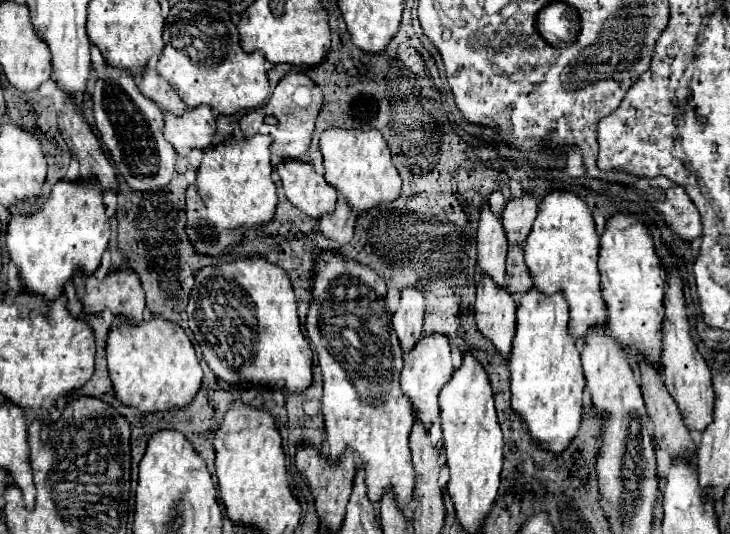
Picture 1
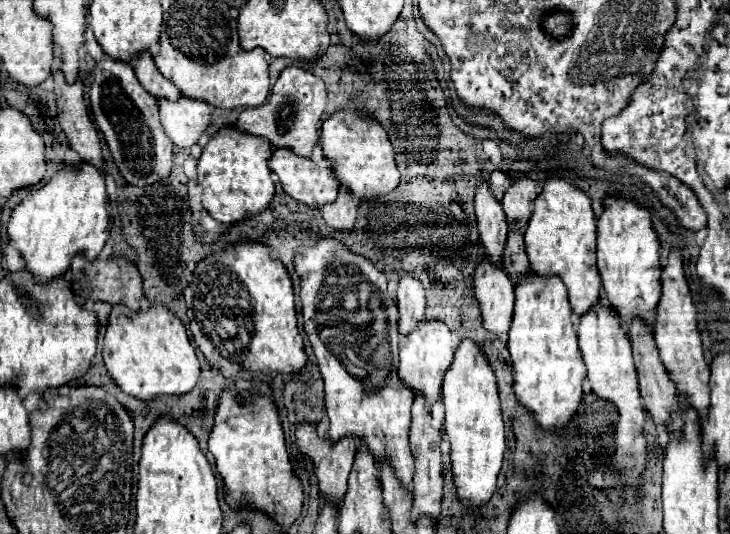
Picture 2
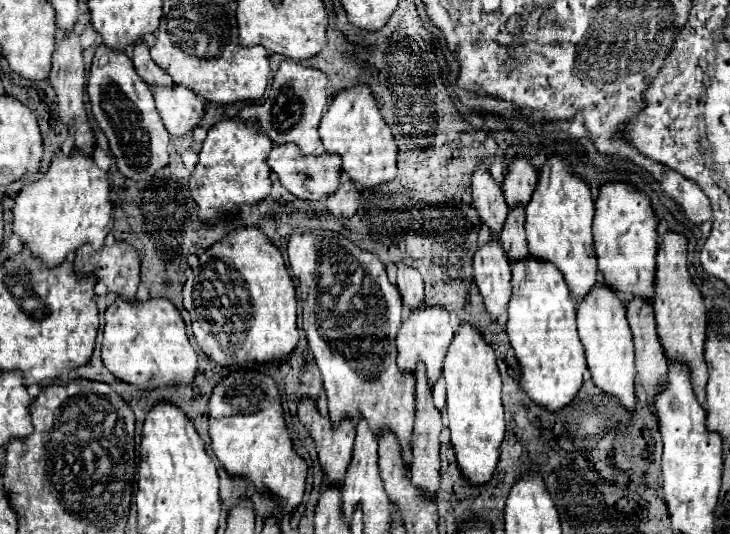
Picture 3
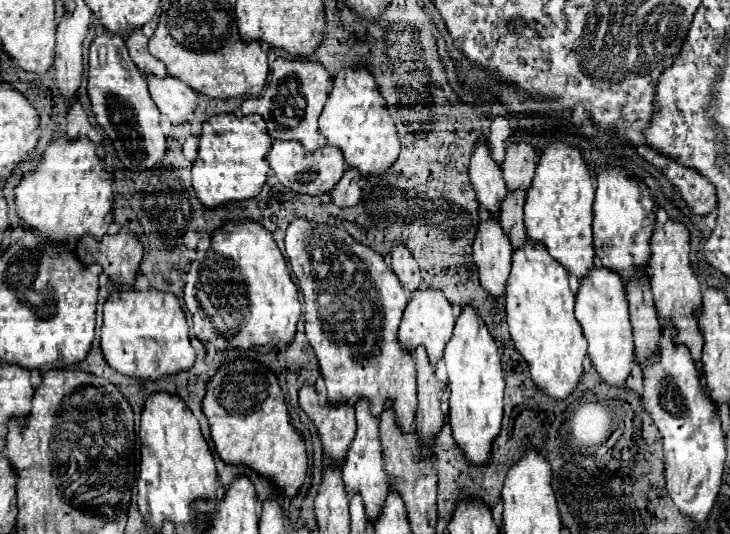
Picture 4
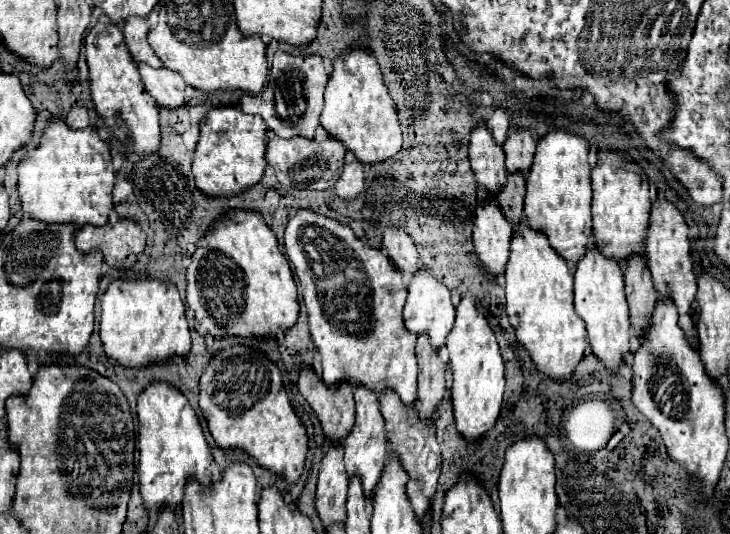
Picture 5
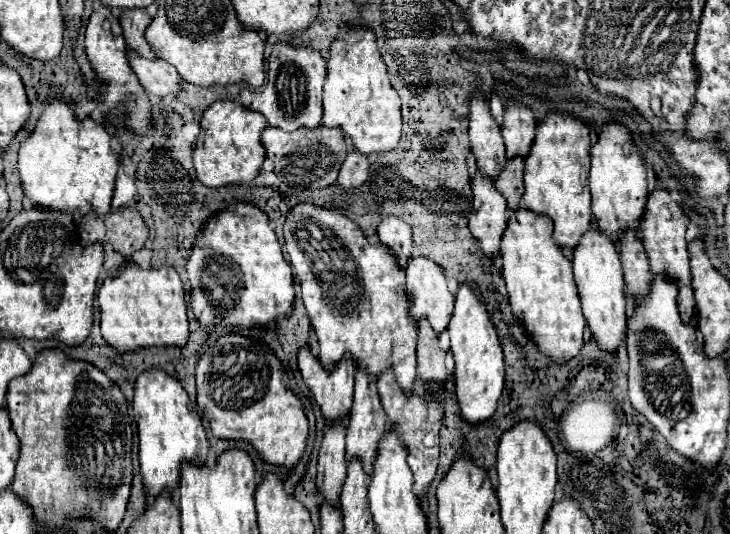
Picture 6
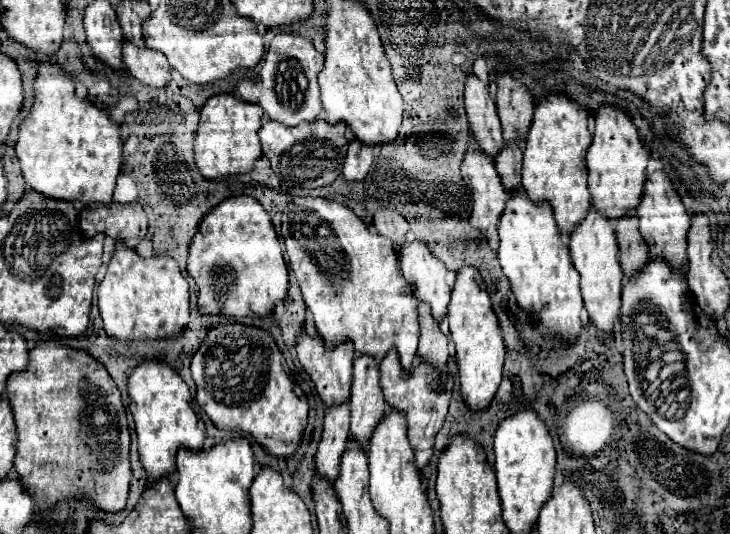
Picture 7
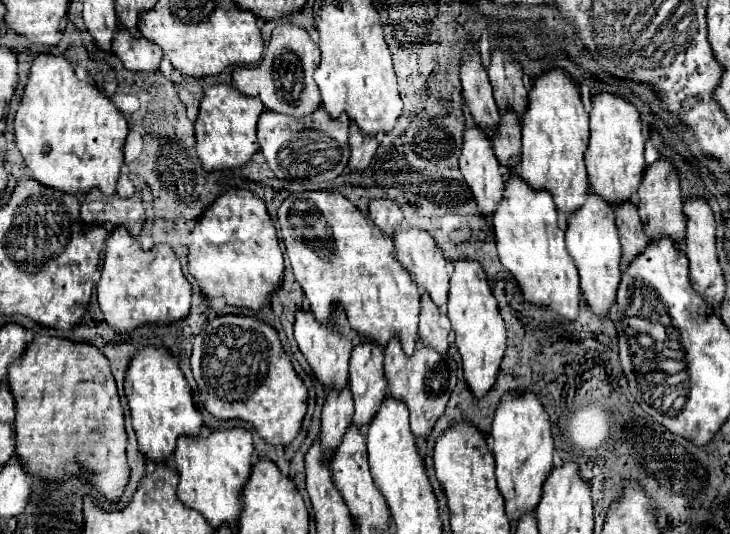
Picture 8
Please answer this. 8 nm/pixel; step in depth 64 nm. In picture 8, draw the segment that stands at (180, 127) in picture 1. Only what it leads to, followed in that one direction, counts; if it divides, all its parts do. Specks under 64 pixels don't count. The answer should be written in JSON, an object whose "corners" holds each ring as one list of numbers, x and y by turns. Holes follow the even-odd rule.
{"corners":[[118,26,112,40,112,52,122,60,128,70,154,72,162,58,162,48,144,40,144,36,132,36,124,26]]}

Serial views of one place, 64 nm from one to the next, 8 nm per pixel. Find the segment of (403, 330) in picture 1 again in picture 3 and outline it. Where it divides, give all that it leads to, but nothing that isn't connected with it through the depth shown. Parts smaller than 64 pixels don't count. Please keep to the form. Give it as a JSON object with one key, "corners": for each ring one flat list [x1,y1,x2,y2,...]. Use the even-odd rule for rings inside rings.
{"corners":[[398,262,396,268,398,268,396,284,404,298,404,304,410,308,418,306,424,300,424,282,422,282,420,272,416,268,408,266,406,262]]}

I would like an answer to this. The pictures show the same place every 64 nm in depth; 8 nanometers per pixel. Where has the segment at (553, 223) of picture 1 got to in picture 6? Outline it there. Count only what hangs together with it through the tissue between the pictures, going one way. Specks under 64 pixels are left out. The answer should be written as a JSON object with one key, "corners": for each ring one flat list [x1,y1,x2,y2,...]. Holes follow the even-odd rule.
{"corners":[[548,112,546,118,536,126,534,144,526,156,524,168,524,206,546,214,554,222,554,240,560,246,574,248,580,236,588,230,592,220,590,192,588,192,588,170,590,170,590,130,582,118,572,114]]}

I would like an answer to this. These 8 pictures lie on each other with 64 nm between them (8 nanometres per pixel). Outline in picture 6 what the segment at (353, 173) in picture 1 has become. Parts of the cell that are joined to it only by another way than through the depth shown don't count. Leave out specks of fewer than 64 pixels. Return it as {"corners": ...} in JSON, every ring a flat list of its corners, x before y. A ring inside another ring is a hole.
{"corners":[[340,28,340,34,330,44,328,60,326,60,326,82,324,82,324,126,340,126,344,134,348,134,356,146,356,150,364,154,386,152,398,146,402,134,402,114,400,114,400,96,392,88,388,78,388,68,380,56,376,46,374,32,366,28]]}

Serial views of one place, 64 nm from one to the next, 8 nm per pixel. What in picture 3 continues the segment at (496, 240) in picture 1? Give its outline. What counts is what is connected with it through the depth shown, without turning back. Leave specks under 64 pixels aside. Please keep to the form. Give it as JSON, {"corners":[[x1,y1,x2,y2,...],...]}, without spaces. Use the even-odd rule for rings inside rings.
{"corners":[[478,162,476,172,472,174,472,204,476,206,480,220,488,224,494,236,498,236,506,220,508,204,504,200,502,186,492,178,488,166,484,166,482,162]]}

